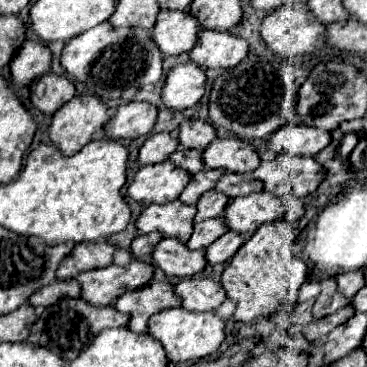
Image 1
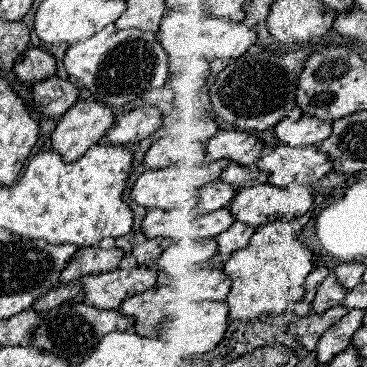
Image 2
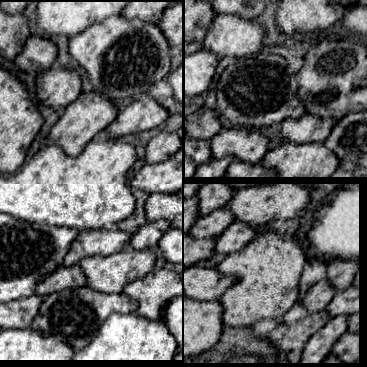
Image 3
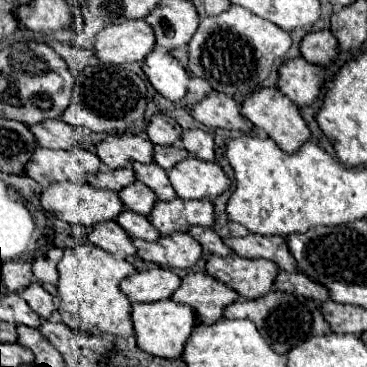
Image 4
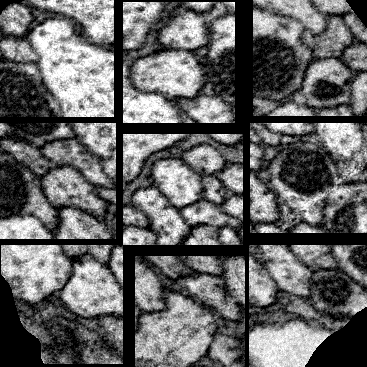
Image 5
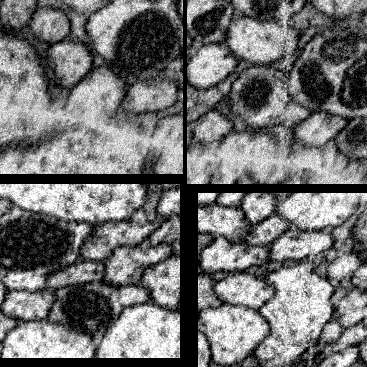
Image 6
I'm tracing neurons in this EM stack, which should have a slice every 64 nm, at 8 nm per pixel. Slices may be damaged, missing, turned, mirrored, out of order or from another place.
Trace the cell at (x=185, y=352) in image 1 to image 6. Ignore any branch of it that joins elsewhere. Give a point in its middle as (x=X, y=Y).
(x=233, y=332)

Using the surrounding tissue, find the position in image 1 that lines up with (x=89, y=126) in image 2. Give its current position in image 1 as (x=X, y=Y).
(x=89, y=119)

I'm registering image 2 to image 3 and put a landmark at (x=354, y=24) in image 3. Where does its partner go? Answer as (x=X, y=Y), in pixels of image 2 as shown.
(x=353, y=24)

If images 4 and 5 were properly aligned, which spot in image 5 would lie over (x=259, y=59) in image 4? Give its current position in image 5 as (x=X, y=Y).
(x=219, y=47)

